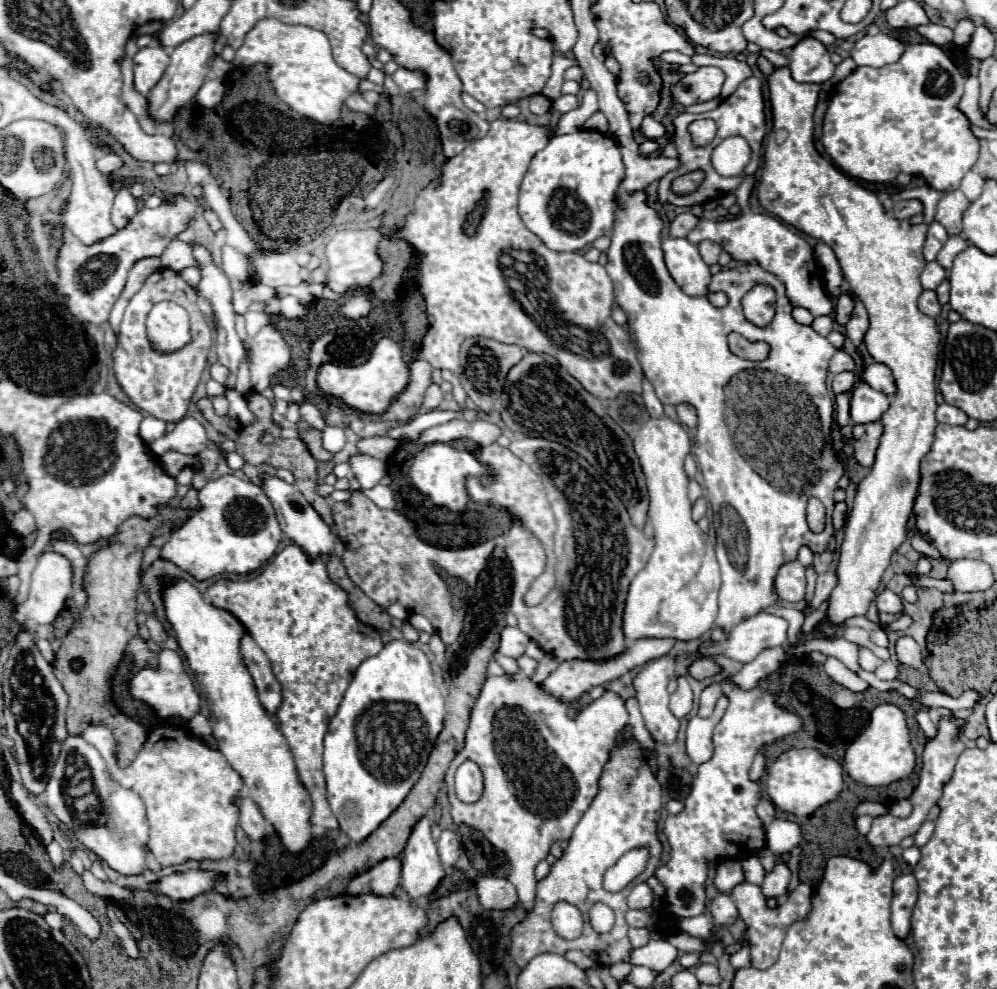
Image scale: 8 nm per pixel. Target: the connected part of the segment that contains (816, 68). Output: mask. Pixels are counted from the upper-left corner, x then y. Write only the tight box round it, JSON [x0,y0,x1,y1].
[790,37,834,85]

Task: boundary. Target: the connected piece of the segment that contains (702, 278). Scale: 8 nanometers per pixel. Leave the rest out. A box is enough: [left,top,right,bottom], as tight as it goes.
[662,237,712,295]

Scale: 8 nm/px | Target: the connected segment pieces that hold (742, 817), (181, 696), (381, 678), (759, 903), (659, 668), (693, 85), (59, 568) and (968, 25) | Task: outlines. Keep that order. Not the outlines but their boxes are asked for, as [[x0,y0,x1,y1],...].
[[656,681,802,917],[130,649,200,717],[324,641,444,843],[730,883,812,969],[632,655,680,743],[670,67,724,105],[14,551,74,625],[954,19,974,45]]

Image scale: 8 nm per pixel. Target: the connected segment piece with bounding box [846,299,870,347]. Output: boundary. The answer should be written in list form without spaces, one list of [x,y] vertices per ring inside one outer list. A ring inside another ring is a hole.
[[[854,299],[854,301],[856,301],[856,307],[854,307],[854,313],[852,313],[850,321],[846,323],[846,333],[848,333],[850,341],[858,347],[864,341],[864,335],[866,335],[870,323],[868,323],[868,311],[866,311],[866,307],[858,299]]]

